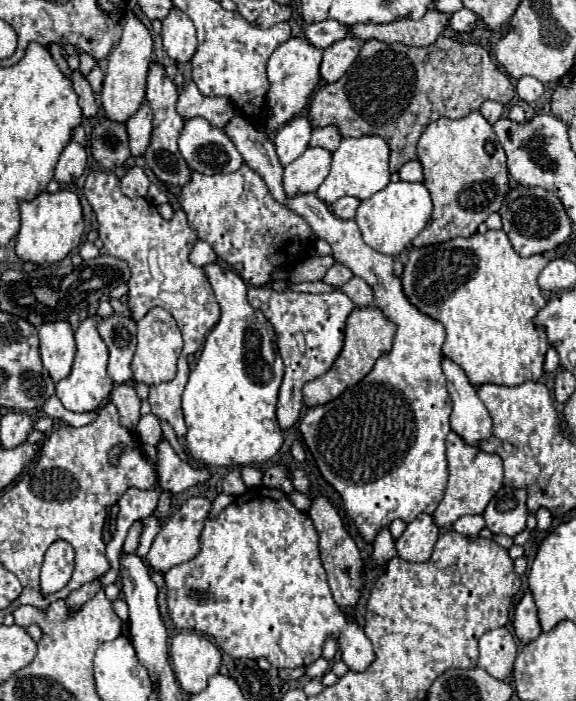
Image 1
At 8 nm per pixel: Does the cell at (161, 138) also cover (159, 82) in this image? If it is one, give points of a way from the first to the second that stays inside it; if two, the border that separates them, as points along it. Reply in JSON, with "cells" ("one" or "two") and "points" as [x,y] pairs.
{"cells":"one","points":[[166,123],[171,108],[160,98]]}

